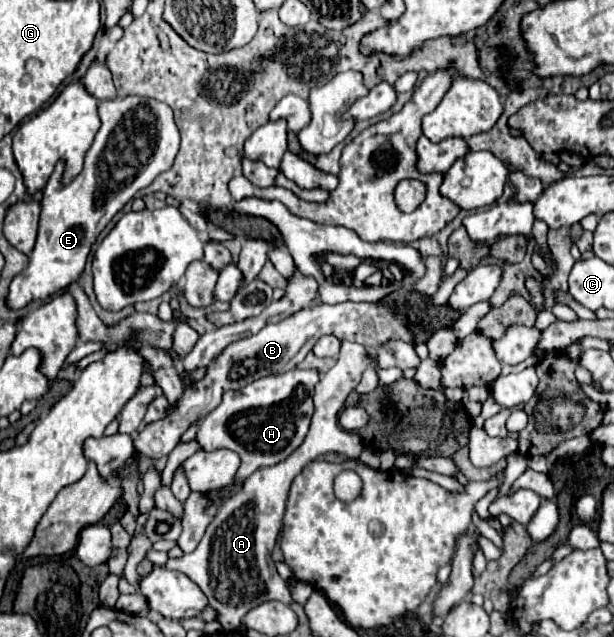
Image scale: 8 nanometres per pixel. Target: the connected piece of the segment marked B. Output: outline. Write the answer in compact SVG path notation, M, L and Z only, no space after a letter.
M339 303L339 305L313 305L307 309L297 311L295 315L265 325L259 333L245 337L241 341L235 341L233 345L225 347L213 365L207 367L207 373L203 379L193 381L193 385L185 385L181 401L177 405L169 405L169 413L161 421L153 421L143 425L135 437L133 437L133 457L125 461L125 467L129 467L137 457L149 457L153 461L169 455L175 445L179 443L181 435L201 417L205 417L209 411L213 411L223 393L229 389L241 389L261 377L269 375L281 375L285 371L291 371L305 359L305 355L311 351L315 341L323 335L335 335L339 339L357 341L367 349L373 349L381 343L387 343L389 339L403 339L407 343L413 341L413 333L417 331L415 325L409 327L407 317L393 315L393 309L389 309L383 303Z

